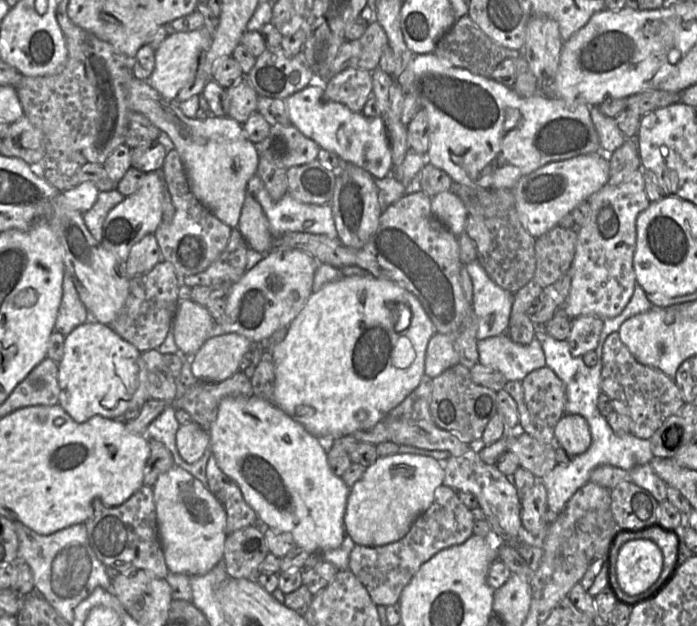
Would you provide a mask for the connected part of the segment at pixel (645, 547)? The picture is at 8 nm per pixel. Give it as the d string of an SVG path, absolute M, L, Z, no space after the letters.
M650 539L630 540L622 545L616 561L621 592L635 595L652 586L660 577L663 554Z

